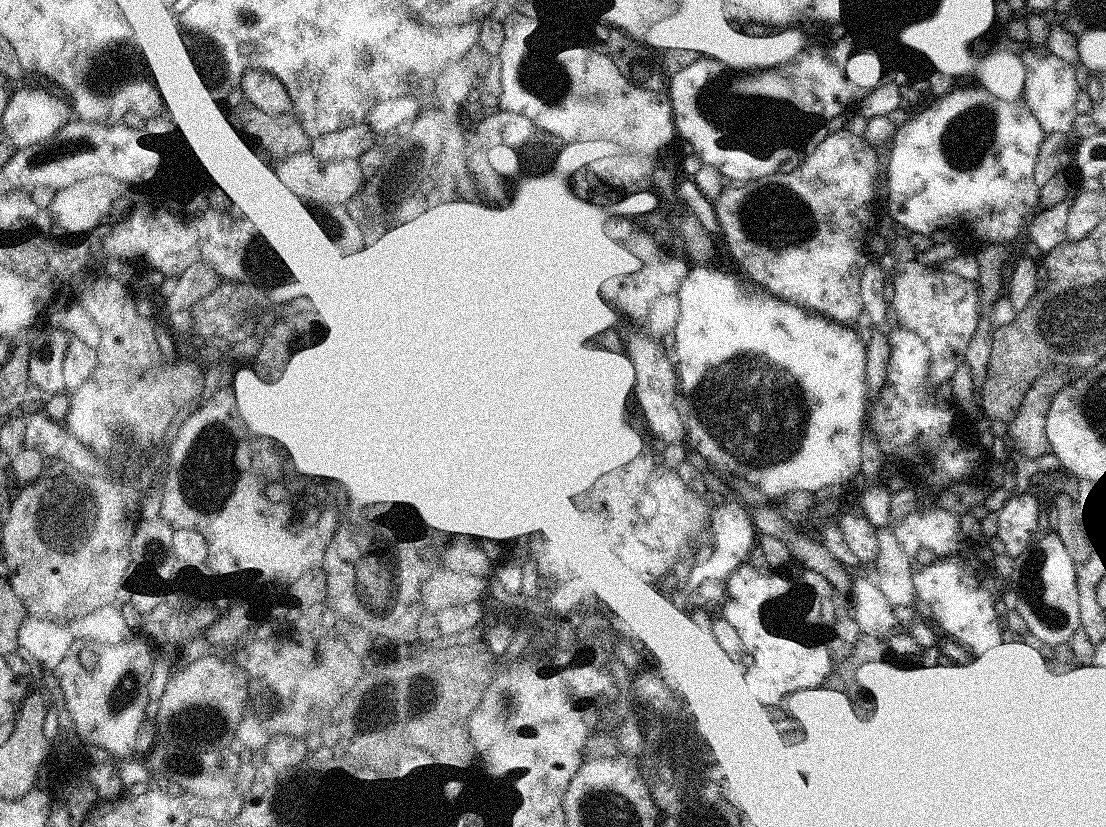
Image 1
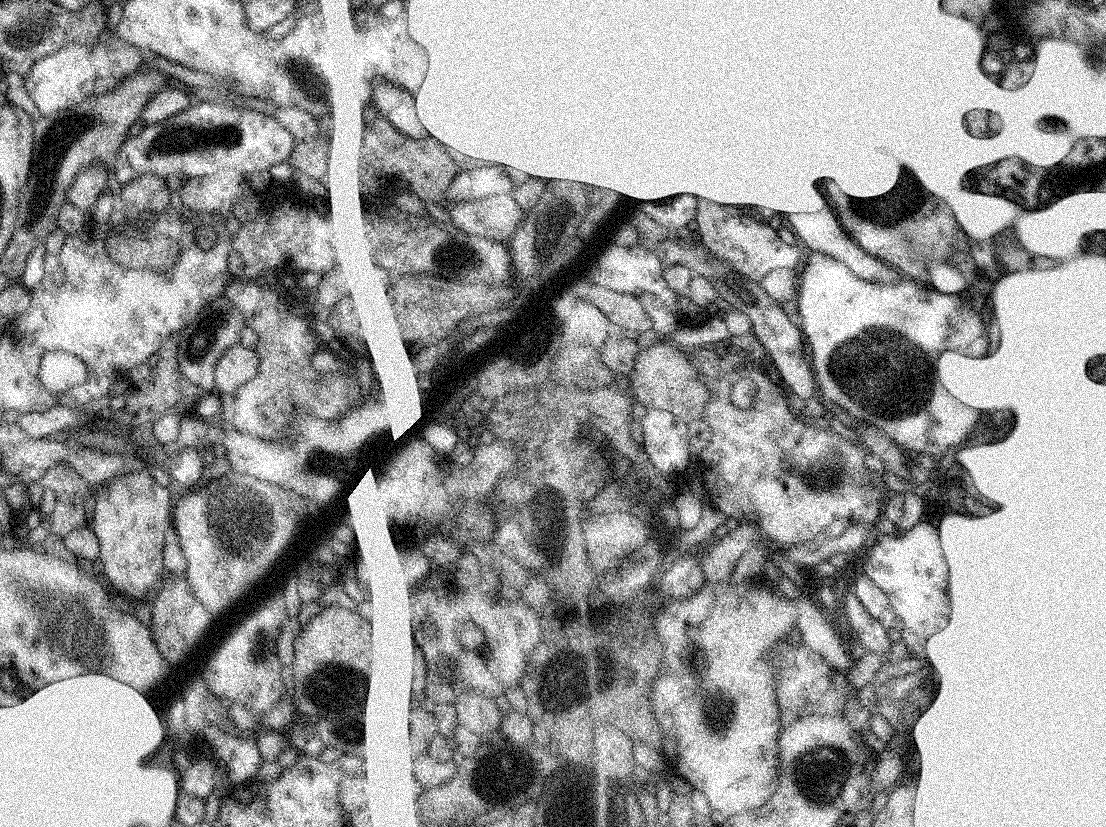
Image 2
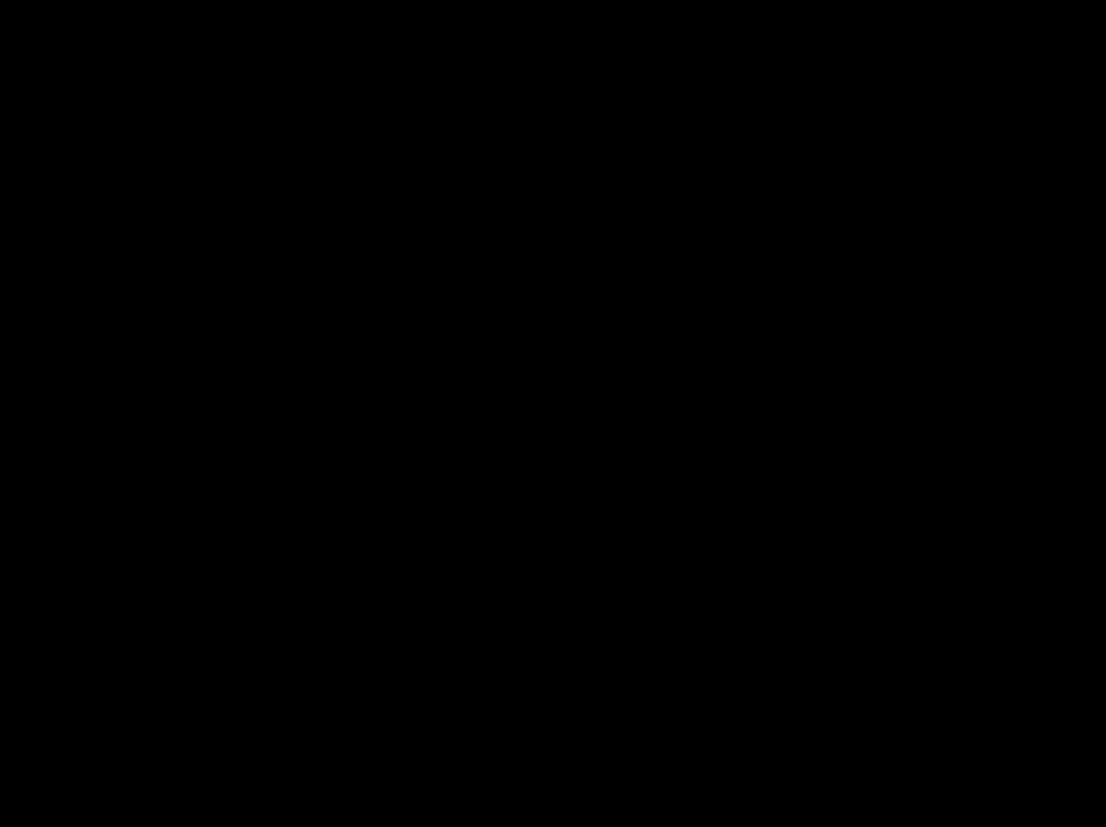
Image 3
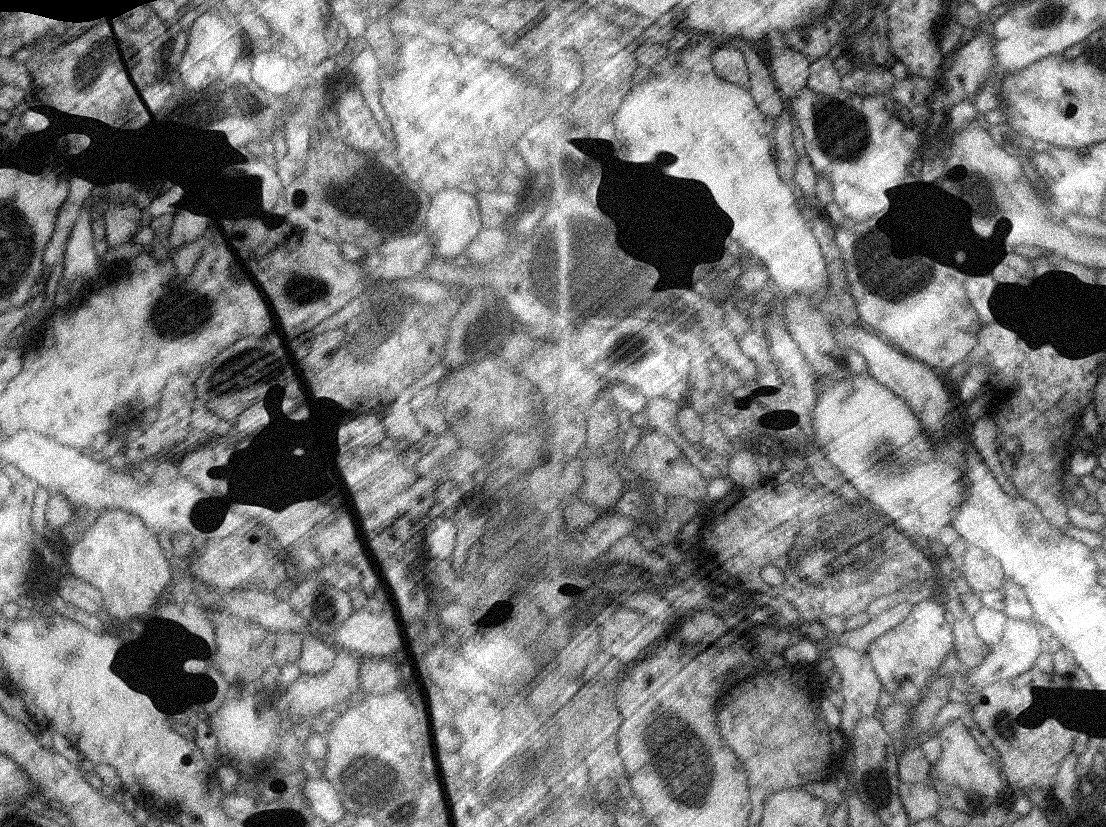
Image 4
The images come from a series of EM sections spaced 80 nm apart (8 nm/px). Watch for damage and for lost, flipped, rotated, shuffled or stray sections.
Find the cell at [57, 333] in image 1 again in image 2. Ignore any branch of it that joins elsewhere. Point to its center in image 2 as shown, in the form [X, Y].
[201, 343]

